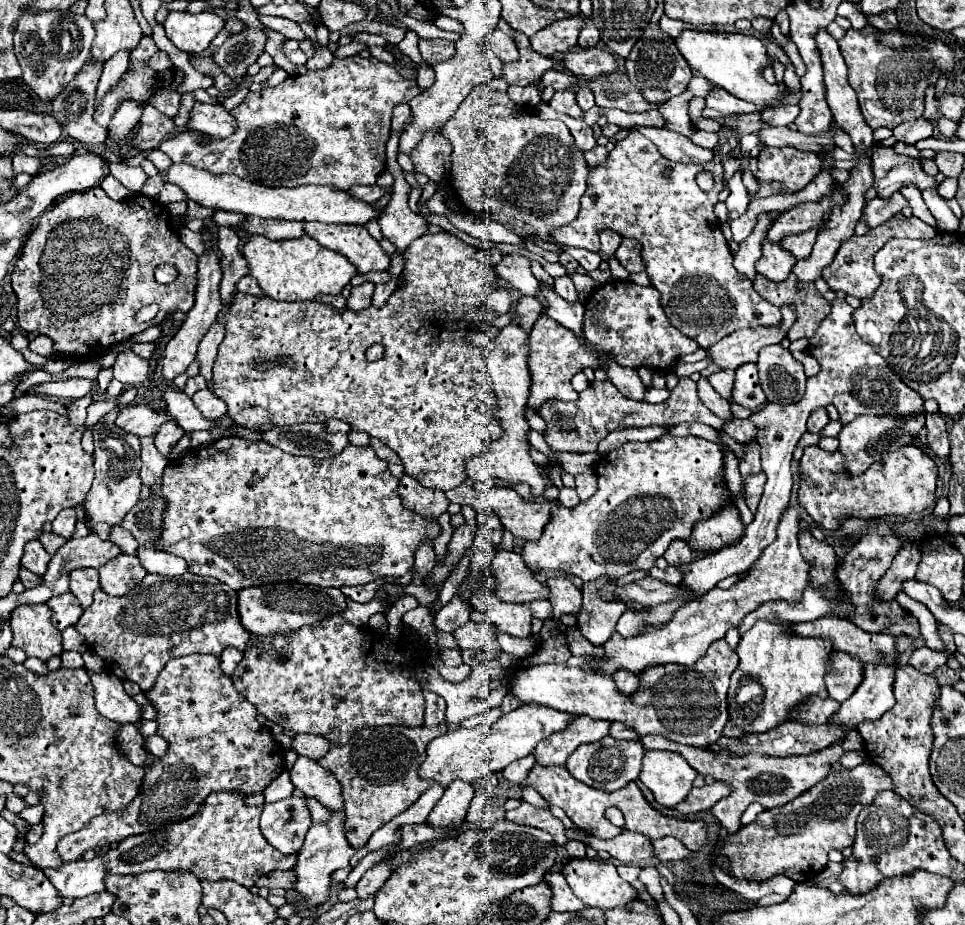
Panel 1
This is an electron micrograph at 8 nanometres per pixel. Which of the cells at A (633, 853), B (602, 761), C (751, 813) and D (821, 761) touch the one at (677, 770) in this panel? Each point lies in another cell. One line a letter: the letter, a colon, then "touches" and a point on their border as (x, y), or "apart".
A: apart
B: touches (641, 764)
C: apart
D: touches (676, 753)

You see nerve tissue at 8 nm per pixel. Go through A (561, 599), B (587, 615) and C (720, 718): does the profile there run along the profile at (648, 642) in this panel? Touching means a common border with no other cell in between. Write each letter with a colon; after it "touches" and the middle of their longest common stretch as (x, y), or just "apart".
A: apart
B: touches (608, 638)
C: touches (679, 663)

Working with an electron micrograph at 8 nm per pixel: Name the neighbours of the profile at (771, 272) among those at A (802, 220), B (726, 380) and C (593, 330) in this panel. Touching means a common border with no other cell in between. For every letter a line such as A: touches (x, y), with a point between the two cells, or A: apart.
A: touches (772, 240)
B: apart
C: apart

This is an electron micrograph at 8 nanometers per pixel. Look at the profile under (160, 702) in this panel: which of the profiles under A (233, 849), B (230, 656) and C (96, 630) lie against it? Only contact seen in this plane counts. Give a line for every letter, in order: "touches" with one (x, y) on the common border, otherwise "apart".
A: touches (186, 818)
B: touches (221, 667)
C: touches (179, 656)

